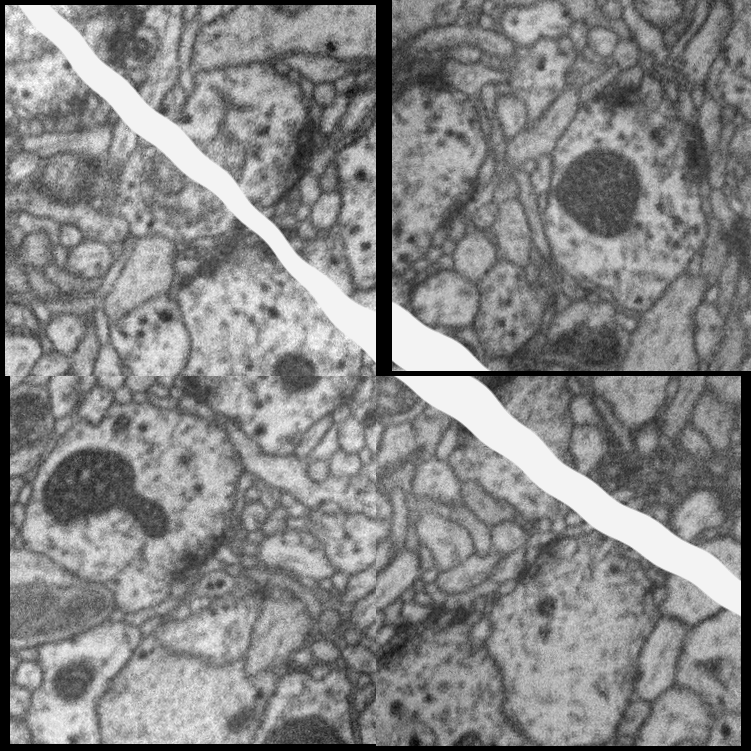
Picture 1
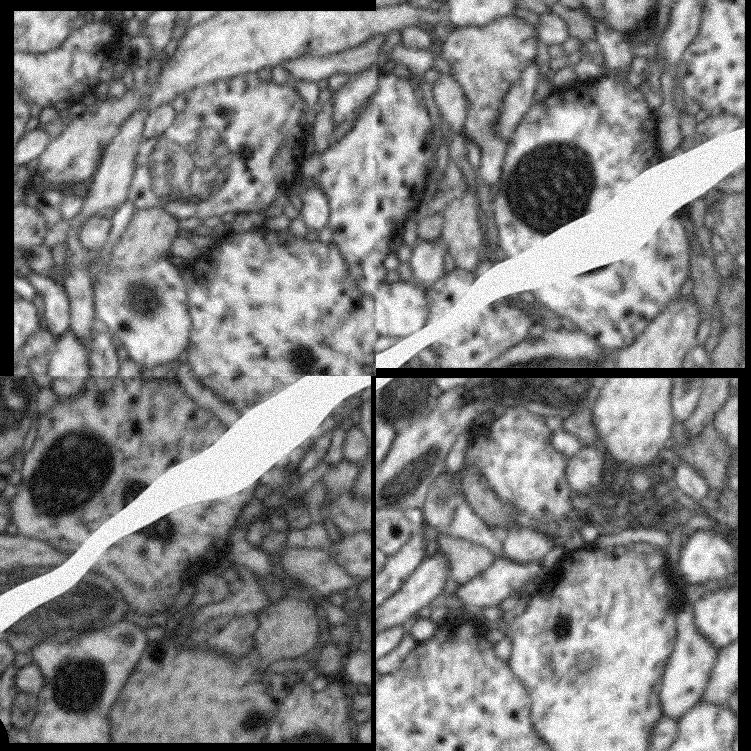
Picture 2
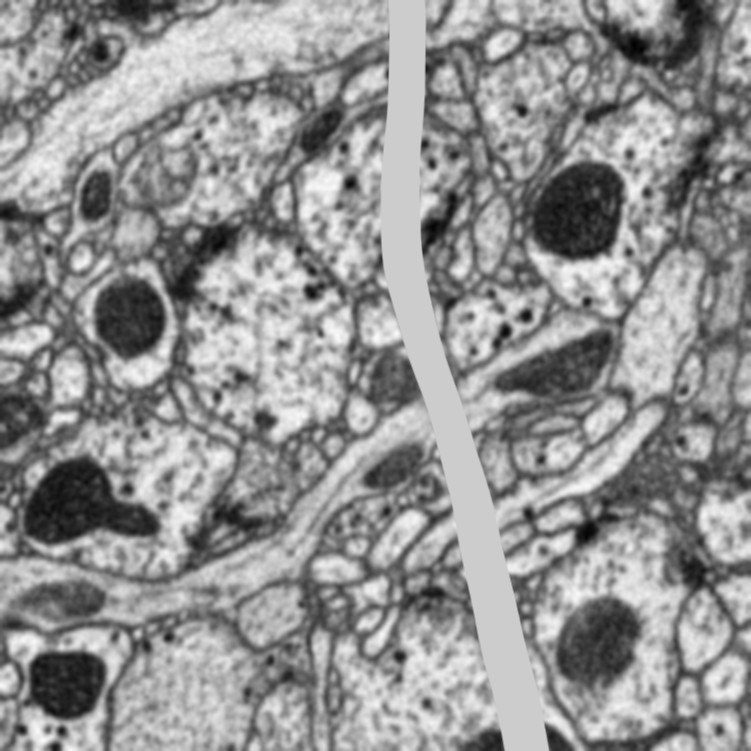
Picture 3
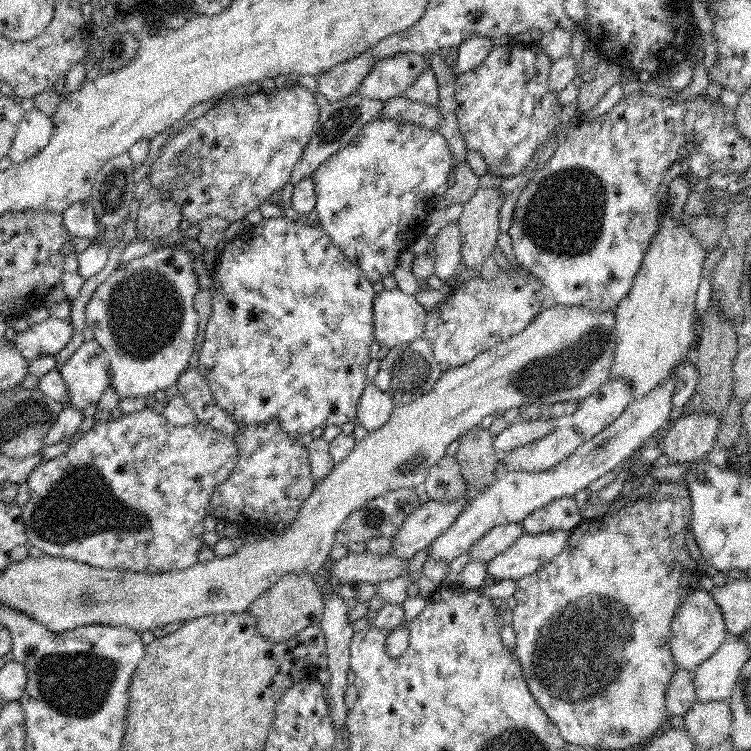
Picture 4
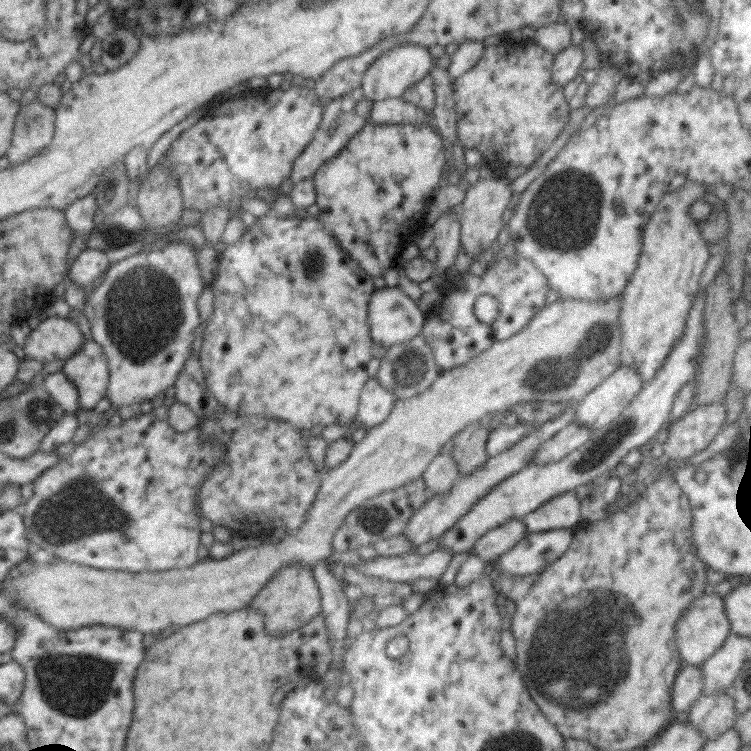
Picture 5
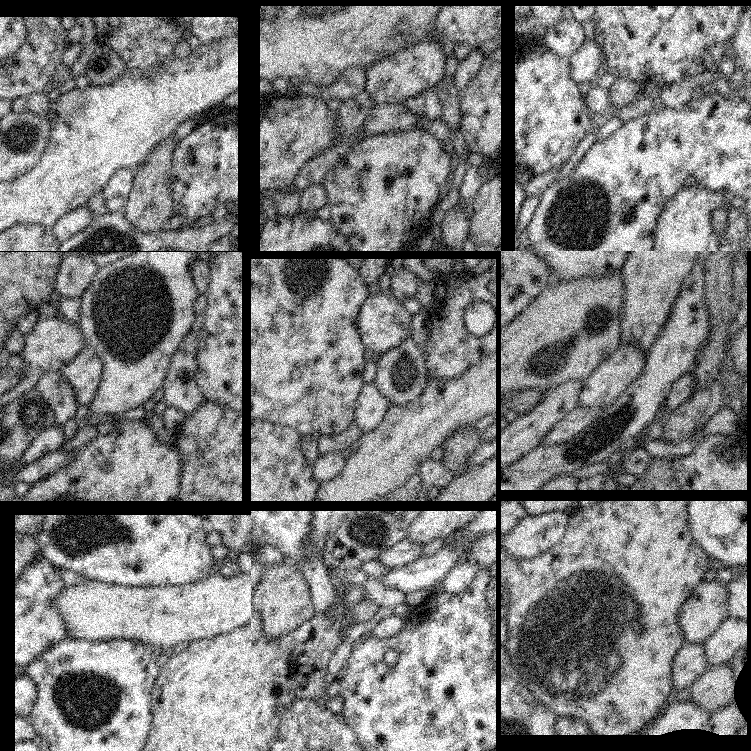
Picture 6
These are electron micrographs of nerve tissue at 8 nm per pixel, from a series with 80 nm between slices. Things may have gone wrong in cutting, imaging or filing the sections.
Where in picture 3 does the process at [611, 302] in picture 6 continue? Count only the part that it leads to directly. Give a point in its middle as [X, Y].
[572, 357]

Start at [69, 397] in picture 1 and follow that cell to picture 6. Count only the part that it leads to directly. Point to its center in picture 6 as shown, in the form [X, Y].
[84, 374]

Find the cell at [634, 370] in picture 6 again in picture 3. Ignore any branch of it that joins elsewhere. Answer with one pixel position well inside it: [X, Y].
[613, 408]

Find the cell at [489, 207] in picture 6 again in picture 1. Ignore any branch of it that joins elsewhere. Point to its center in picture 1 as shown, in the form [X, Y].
[512, 229]

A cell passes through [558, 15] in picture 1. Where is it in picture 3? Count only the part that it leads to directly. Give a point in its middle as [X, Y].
[504, 42]

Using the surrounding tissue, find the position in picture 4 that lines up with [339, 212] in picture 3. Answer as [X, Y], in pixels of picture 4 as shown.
[360, 209]

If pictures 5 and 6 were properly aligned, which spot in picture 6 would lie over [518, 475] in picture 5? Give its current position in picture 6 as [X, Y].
[513, 464]

